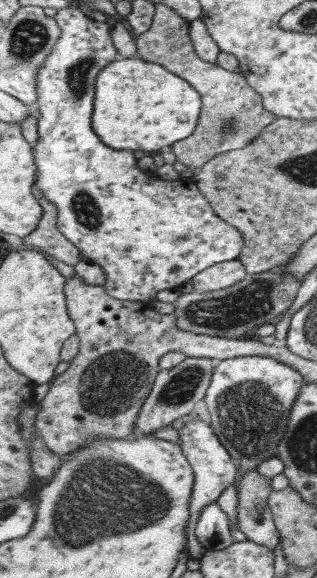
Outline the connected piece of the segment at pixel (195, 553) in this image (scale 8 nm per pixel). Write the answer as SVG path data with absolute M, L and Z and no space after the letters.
M195 416L186 422L184 426L179 430L179 442L183 448L184 454L186 454L190 464L193 466L193 472L195 473L196 482L194 483L194 488L192 491L192 502L191 502L191 520L188 521L186 527L186 546L190 554L191 559L200 560L207 550L199 542L198 538L195 536L195 528L200 515L206 509L206 506L210 503L214 503L218 496L234 484L234 476L237 474L238 466L237 462L230 456L230 453L224 444L220 442L220 438L216 436L212 424L204 422L198 416Z

